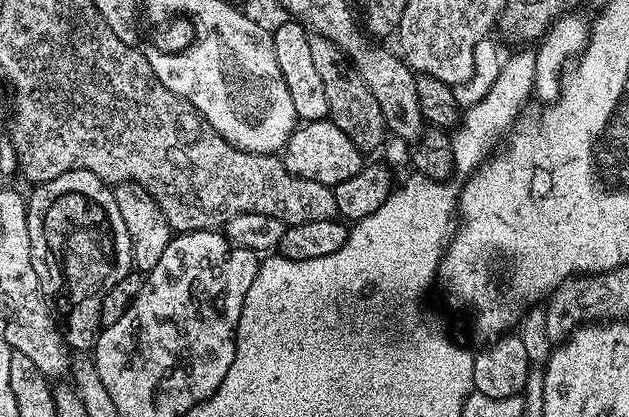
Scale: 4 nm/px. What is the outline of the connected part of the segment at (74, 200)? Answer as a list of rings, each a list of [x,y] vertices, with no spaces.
[[[70,170],[53,180],[38,183],[34,189],[39,193],[39,202],[47,202],[49,196],[57,202],[47,216],[47,234],[53,256],[61,256],[53,264],[57,268],[37,272],[41,276],[39,288],[45,288],[43,294],[57,292],[63,302],[61,308],[50,310],[60,331],[69,328],[69,332],[61,332],[63,342],[75,352],[94,351],[105,313],[105,307],[99,303],[101,294],[105,290],[114,291],[133,268],[129,232],[125,220],[121,220],[115,191],[96,174],[84,170]]]

